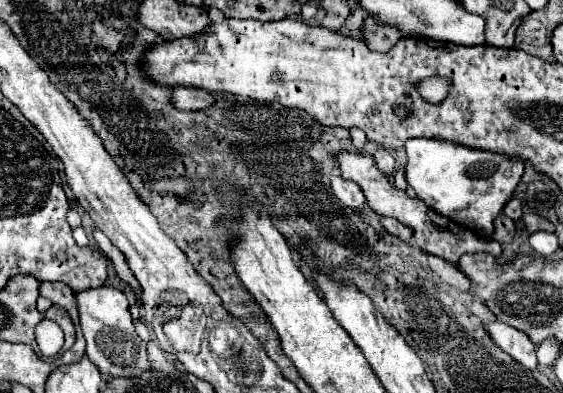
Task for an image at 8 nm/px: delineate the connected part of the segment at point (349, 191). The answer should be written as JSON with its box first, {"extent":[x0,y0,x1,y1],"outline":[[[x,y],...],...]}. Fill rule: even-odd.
{"extent":[330,176,366,210],"outline":[[[338,176],[338,178],[332,178],[330,186],[332,186],[332,192],[336,194],[336,198],[350,210],[360,208],[360,204],[366,202],[366,198],[362,196],[362,190],[358,188],[358,184],[354,184],[350,180],[342,180]]]}

